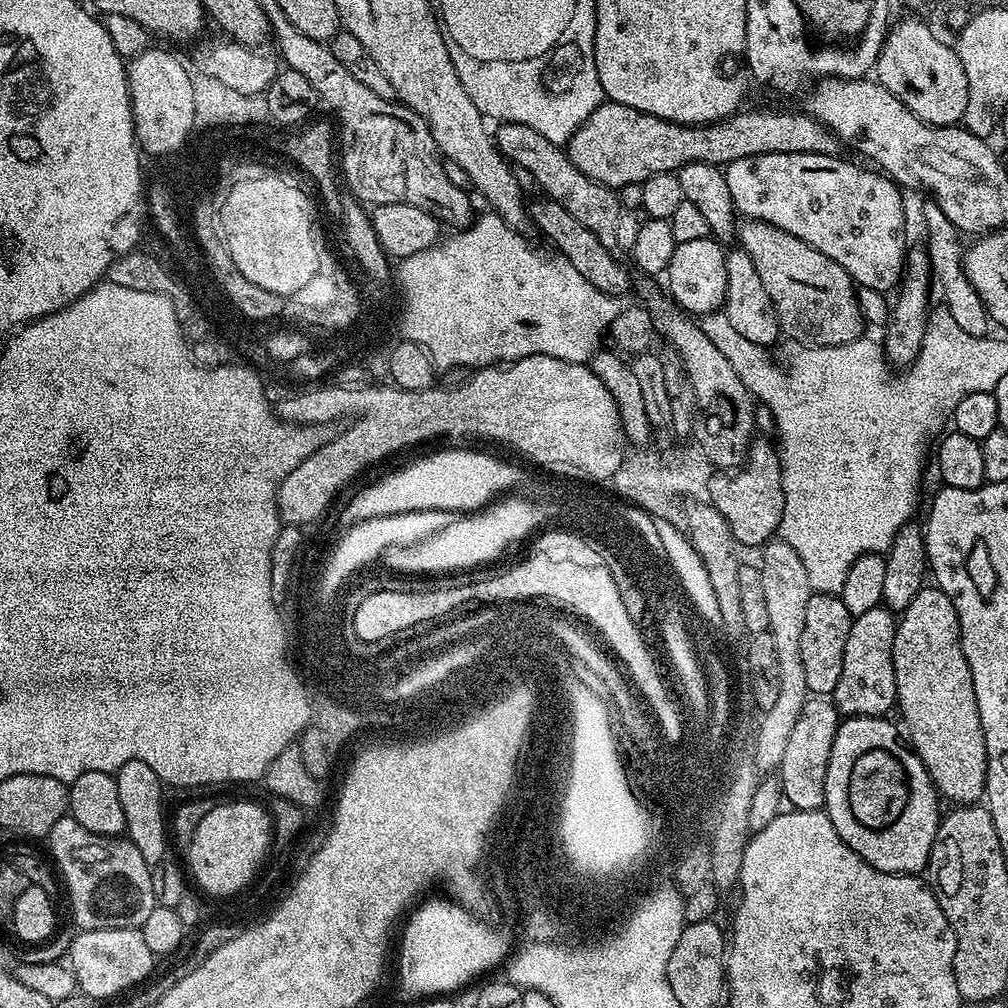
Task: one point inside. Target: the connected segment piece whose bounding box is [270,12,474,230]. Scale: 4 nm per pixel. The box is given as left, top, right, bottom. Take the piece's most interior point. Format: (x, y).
(389, 156)

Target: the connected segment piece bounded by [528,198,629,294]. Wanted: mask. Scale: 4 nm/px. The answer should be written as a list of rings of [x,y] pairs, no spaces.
[[[547,198],[539,199],[528,204],[528,215],[534,228],[556,247],[553,249],[568,260],[570,266],[578,270],[578,274],[582,274],[582,278],[586,278],[586,282],[590,282],[590,286],[600,288],[603,292],[624,294],[628,288],[629,265],[624,265],[615,256],[617,253],[613,249],[602,246],[602,242],[598,242],[598,238],[594,238],[594,234],[590,234],[590,230],[586,230],[578,218],[574,218],[574,214],[569,214],[563,206],[558,206],[558,202]]]

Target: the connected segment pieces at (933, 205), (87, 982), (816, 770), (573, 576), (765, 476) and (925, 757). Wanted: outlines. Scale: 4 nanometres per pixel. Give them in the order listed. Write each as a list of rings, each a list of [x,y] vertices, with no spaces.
[[[925,199],[922,206],[922,220],[926,230],[925,249],[928,253],[928,261],[931,263],[932,275],[936,277],[936,282],[940,291],[944,296],[944,308],[948,311],[954,322],[958,322],[966,334],[975,337],[984,337],[989,335],[992,323],[988,319],[988,311],[985,309],[984,303],[974,290],[973,284],[964,272],[963,253],[964,248],[961,244],[961,235],[959,229],[953,226],[946,214],[943,214],[941,207],[935,200]]]
[[[107,928],[106,930],[80,930],[72,940],[68,956],[70,967],[76,975],[76,983],[81,993],[104,1000],[119,992],[135,989],[135,984],[143,985],[152,972],[154,957],[146,938],[142,938],[139,928]]]
[[[812,694],[802,706],[802,714],[798,714],[798,722],[794,722],[790,738],[786,741],[786,750],[782,754],[778,779],[780,789],[784,791],[785,801],[797,812],[819,812],[823,809],[826,798],[826,766],[830,762],[830,746],[834,746],[834,734],[838,730],[841,719],[839,710],[828,696]]]
[[[532,560],[532,564],[524,564],[524,568],[516,568],[516,572],[500,576],[500,580],[488,580],[488,584],[476,584],[474,593],[484,593],[488,596],[513,594],[519,601],[531,602],[539,601],[541,599],[539,596],[545,596],[546,599],[577,612],[585,620],[583,621],[585,625],[593,624],[600,631],[599,639],[606,645],[607,651],[621,665],[626,663],[626,658],[622,658],[618,650],[628,642],[626,632],[639,630],[628,624],[628,616],[624,616],[626,606],[620,605],[620,596],[616,596],[616,588],[612,588],[608,572],[598,570],[598,567],[572,568],[572,564],[556,564],[552,560]]]
[[[768,438],[753,439],[743,465],[731,474],[713,475],[707,492],[712,506],[718,510],[718,514],[722,514],[722,518],[726,518],[737,544],[745,549],[759,549],[767,544],[780,531],[784,505],[782,470],[777,445],[773,441],[771,444]]]
[[[925,586],[915,595],[898,620],[892,647],[894,678],[896,679],[896,702],[898,713],[908,727],[907,739],[916,756],[928,771],[928,777],[937,793],[956,806],[975,804],[985,795],[986,738],[982,734],[982,722],[978,718],[978,698],[974,698],[974,682],[970,678],[970,666],[960,645],[960,627],[954,602],[946,598],[942,589]]]

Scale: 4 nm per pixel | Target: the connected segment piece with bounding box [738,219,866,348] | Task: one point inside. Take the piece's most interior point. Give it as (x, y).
(815, 299)

